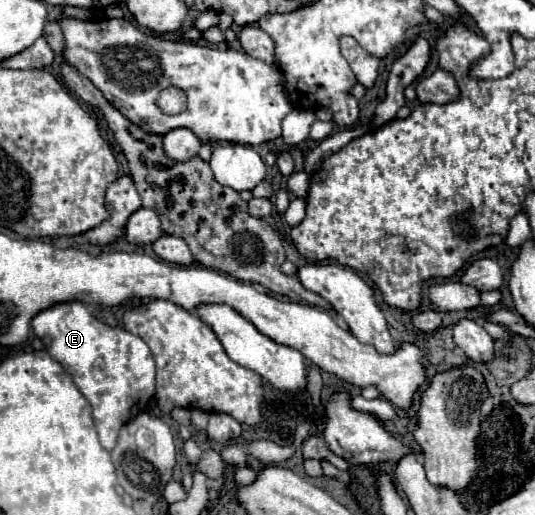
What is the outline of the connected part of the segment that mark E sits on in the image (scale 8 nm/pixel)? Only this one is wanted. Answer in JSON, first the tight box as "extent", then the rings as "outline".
{"extent":[31,300,155,450],"outline":[[[75,300],[59,302],[37,312],[31,324],[43,340],[45,350],[67,370],[91,404],[99,442],[105,450],[111,450],[117,442],[119,428],[135,414],[141,414],[155,394],[155,362],[149,346],[125,328],[99,322]]]}

